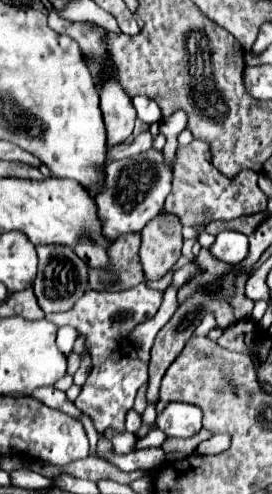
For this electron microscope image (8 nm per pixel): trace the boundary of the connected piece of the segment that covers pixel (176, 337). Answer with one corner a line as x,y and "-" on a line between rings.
229,276
225,282
223,282
223,290
217,292
217,296
209,296
205,292
197,292
193,294
187,302
183,302
177,312
173,314
173,318
159,330
157,338
155,338
155,344
151,348
151,362
149,362
149,390
147,390
147,400
149,402
157,402
159,400
159,384
161,384
161,378
165,374
165,370
173,364
173,360
181,354
183,346
187,344
187,340
191,338
191,334
195,332
195,328
199,326
201,318
205,316
205,312
213,312
215,318
217,318
217,324
221,328
227,328
227,324
235,322
235,316
233,316
233,308
225,302
225,300
219,300
219,296
227,296
233,292
233,278

